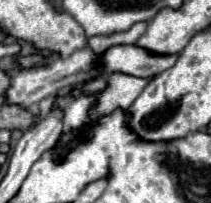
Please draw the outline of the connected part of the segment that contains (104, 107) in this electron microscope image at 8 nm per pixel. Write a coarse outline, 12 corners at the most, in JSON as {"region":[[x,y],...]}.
{"region":[[111,73],[97,91],[97,113],[127,109],[149,77]]}

